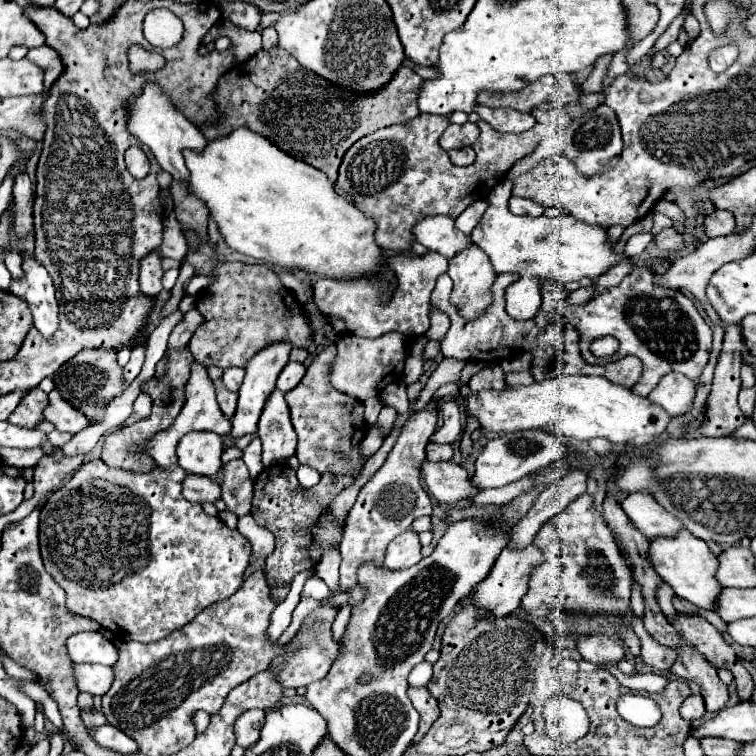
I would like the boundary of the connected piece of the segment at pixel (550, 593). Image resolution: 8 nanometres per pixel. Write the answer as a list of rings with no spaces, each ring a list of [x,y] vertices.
[[[587,492],[581,500],[573,500],[561,514],[547,520],[537,532],[533,546],[545,554],[545,564],[531,570],[527,594],[521,598],[525,616],[545,622],[553,622],[557,614],[577,614],[589,620],[599,618],[601,630],[609,630],[611,620],[621,624],[629,618],[633,576]]]

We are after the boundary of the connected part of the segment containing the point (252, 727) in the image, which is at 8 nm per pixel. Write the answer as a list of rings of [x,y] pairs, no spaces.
[[[247,710],[235,720],[235,736],[237,744],[243,748],[249,748],[259,740],[259,732],[265,724],[265,712],[263,710]]]

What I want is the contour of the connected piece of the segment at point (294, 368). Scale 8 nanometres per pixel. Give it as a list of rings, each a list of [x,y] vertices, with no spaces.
[[[289,362],[289,364],[283,368],[283,372],[279,374],[277,388],[279,388],[283,394],[289,392],[289,390],[293,390],[293,388],[301,382],[303,374],[305,374],[305,366],[303,366],[303,364],[299,364],[299,362]]]

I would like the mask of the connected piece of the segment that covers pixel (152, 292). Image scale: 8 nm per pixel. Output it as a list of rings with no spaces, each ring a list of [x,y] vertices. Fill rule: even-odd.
[[[151,252],[149,256],[145,256],[141,260],[141,270],[139,270],[141,292],[145,292],[147,296],[157,296],[163,290],[161,278],[163,278],[161,256],[159,256],[159,252]]]

